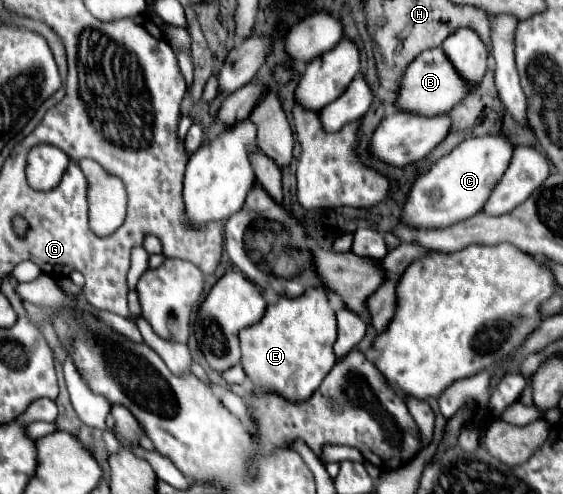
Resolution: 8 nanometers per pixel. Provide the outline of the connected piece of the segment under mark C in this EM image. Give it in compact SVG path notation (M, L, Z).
M477 136L463 140L455 150L433 164L429 172L419 176L403 204L401 224L413 230L447 228L455 222L475 216L509 166L513 146L499 136Z

